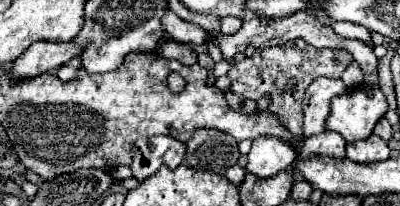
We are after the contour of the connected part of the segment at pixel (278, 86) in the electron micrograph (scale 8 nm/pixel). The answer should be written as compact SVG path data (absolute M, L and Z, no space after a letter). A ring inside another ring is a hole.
M296 38L292 42L280 44L280 46L272 46L272 48L264 48L264 50L256 50L254 56L244 58L242 62L232 64L228 78L230 78L230 90L242 98L250 98L250 100L258 100L264 94L272 94L272 104L268 108L270 114L276 116L276 120L290 130L292 134L300 136L302 134L302 98L304 98L304 90L308 88L308 84L316 78L316 76L330 76L330 78L340 78L342 72L350 66L352 56L346 50L314 50L310 44L306 44L302 38ZM338 58L338 66L332 62ZM304 70L308 72L322 72L322 74L304 74Z

